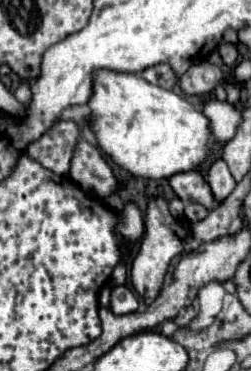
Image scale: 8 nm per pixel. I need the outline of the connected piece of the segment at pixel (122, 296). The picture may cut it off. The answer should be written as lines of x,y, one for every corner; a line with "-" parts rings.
121,285
121,287
115,287
111,291
111,311
115,315
133,313
133,311
137,311
137,307
139,307
139,301
127,287

